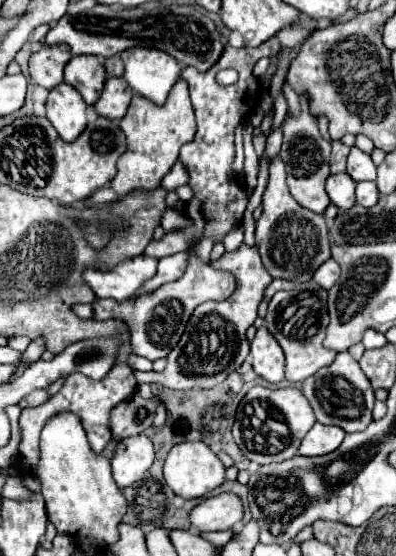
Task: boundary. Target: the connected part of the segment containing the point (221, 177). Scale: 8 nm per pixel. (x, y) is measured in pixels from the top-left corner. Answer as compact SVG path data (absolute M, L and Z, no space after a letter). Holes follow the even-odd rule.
M271 37L271 41L265 41L263 45L251 49L251 47L241 47L235 49L231 45L225 45L219 61L207 71L207 73L199 73L197 69L185 67L181 77L187 81L189 91L191 91L191 103L195 109L195 117L197 117L197 133L195 139L187 145L181 147L179 153L179 163L187 169L189 173L189 187L193 187L193 199L187 203L187 217L189 217L189 225L185 225L183 229L175 229L165 233L159 241L149 241L147 249L143 251L143 255L149 257L167 257L179 251L187 251L189 247L197 245L197 241L201 241L203 237L211 237L215 243L221 243L223 237L237 227L243 221L247 203L251 199L251 193L247 189L247 185L243 183L243 179L233 173L233 159L235 159L235 145L233 145L233 127L243 123L245 117L251 113L251 109L255 109L257 99L259 99L259 81L253 75L253 65L261 59L261 57L271 57L279 51L279 41L277 37ZM221 69L235 69L239 73L239 79L229 85L229 87L221 87L215 83L215 75Z

